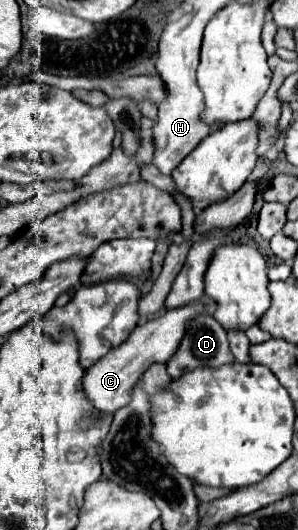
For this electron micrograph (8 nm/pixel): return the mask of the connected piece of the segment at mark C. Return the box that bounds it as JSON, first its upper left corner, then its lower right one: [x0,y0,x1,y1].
[81,296,215,414]

